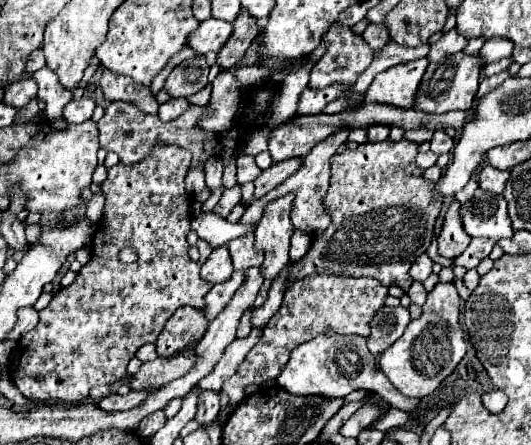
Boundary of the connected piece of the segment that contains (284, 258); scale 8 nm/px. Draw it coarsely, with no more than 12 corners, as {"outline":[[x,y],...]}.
{"outline":[[291,195],[269,203],[257,223],[255,249],[265,281],[255,307],[289,265]]}

